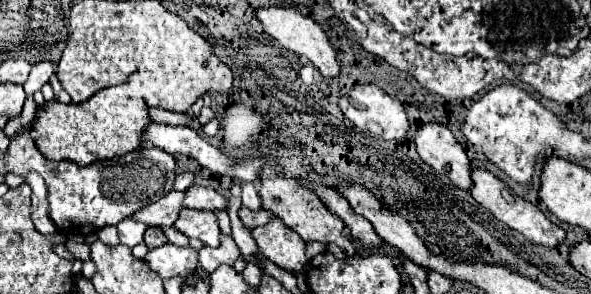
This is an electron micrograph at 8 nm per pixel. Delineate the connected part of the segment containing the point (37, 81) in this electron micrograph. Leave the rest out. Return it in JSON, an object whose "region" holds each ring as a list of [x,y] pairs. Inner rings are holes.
{"region":[[[42,61],[37,64],[34,64],[31,69],[31,74],[25,82],[25,92],[31,96],[33,92],[41,90],[41,86],[49,81],[51,75],[55,74],[57,67],[52,64],[52,62]]]}

